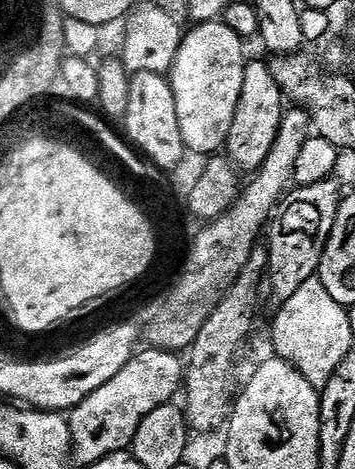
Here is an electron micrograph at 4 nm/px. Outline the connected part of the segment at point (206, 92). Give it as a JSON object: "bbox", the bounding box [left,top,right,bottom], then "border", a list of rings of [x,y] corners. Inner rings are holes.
{"bbox":[169,21,245,157],"border":[[[222,21],[196,23],[190,29],[192,31],[188,35],[186,32],[180,38],[175,64],[169,72],[169,84],[175,106],[176,127],[184,148],[207,157],[218,152],[215,151],[218,147],[220,150],[224,146],[227,125],[239,100],[245,43]]]}

